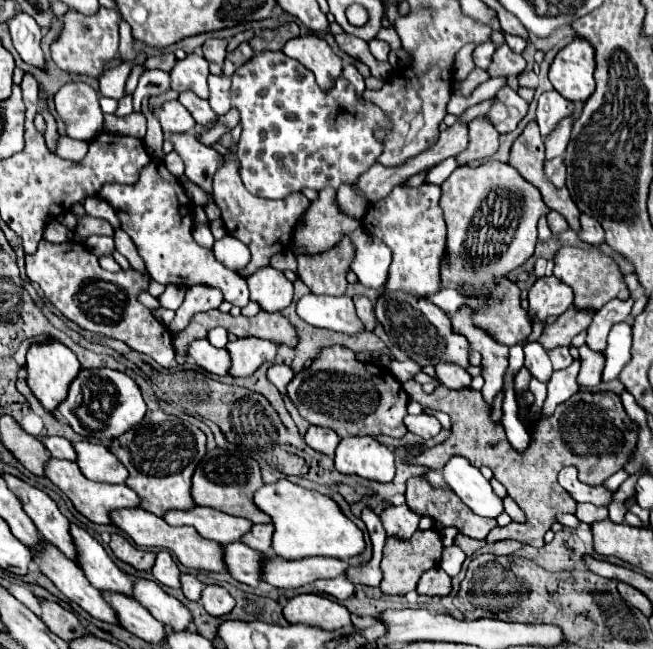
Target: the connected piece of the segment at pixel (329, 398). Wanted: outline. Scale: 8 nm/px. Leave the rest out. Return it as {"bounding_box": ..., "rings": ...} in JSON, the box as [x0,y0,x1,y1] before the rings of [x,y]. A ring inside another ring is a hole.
{"bounding_box":[287,345,409,437],"rings":[[[341,345],[323,349],[311,367],[299,371],[293,377],[293,381],[287,385],[287,393],[291,395],[291,401],[303,419],[307,419],[311,425],[329,427],[339,437],[403,437],[407,433],[403,417],[407,415],[409,397],[403,391],[401,383],[393,377],[387,379],[385,367],[355,361],[355,353]]]}

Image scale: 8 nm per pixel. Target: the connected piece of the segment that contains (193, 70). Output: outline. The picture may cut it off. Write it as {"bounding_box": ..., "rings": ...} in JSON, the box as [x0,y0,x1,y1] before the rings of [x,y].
{"bounding_box":[171,53,209,99],"rings":[[[195,53],[187,55],[185,59],[177,61],[177,65],[171,71],[171,89],[175,91],[193,91],[201,99],[209,99],[209,87],[207,87],[209,67],[205,57],[199,57]]]}

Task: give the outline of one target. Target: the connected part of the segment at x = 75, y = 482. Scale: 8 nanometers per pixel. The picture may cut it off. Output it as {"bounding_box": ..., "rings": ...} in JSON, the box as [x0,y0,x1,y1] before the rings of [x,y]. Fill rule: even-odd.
{"bounding_box":[45,457,139,523],"rings":[[[51,457],[45,463],[45,477],[57,485],[73,503],[73,507],[85,515],[89,521],[93,523],[109,523],[109,513],[115,509],[125,509],[125,507],[139,507],[139,497],[137,493],[133,493],[127,485],[109,485],[109,483],[93,483],[89,481],[79,467],[73,461],[63,461],[63,459],[55,459]]]}

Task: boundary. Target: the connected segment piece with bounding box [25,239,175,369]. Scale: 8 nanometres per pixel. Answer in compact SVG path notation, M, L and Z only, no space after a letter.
M41 239L41 245L33 255L25 255L27 277L41 285L45 297L73 323L81 329L107 335L111 339L123 341L131 349L149 355L161 367L175 367L175 349L171 331L153 317L153 313L139 303L139 291L149 289L149 273L135 269L121 269L109 273L101 269L97 257L77 241L53 245Z

